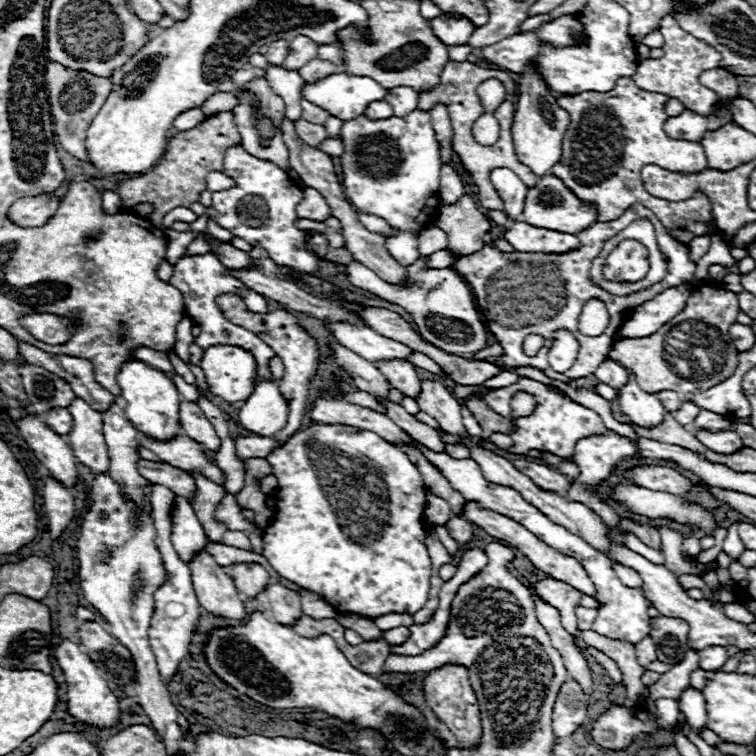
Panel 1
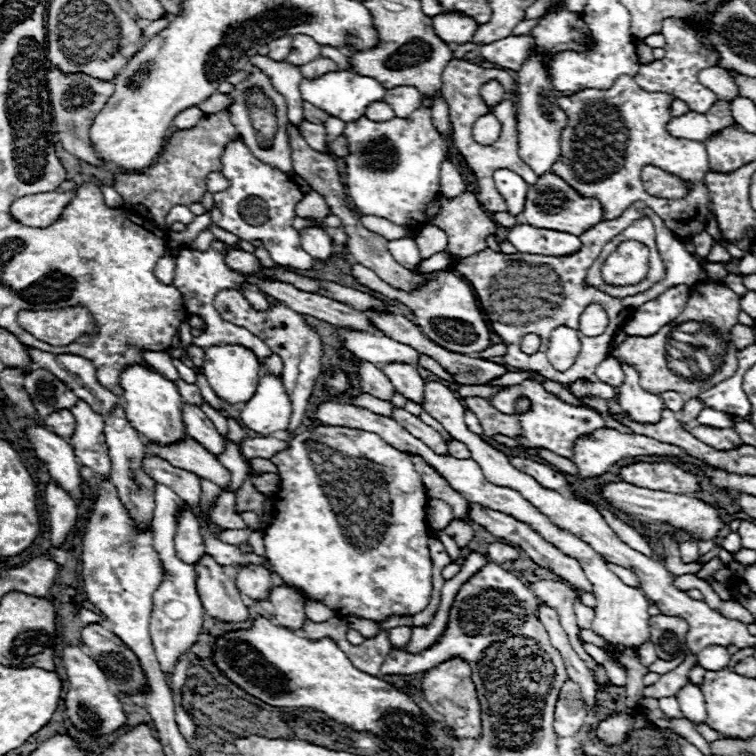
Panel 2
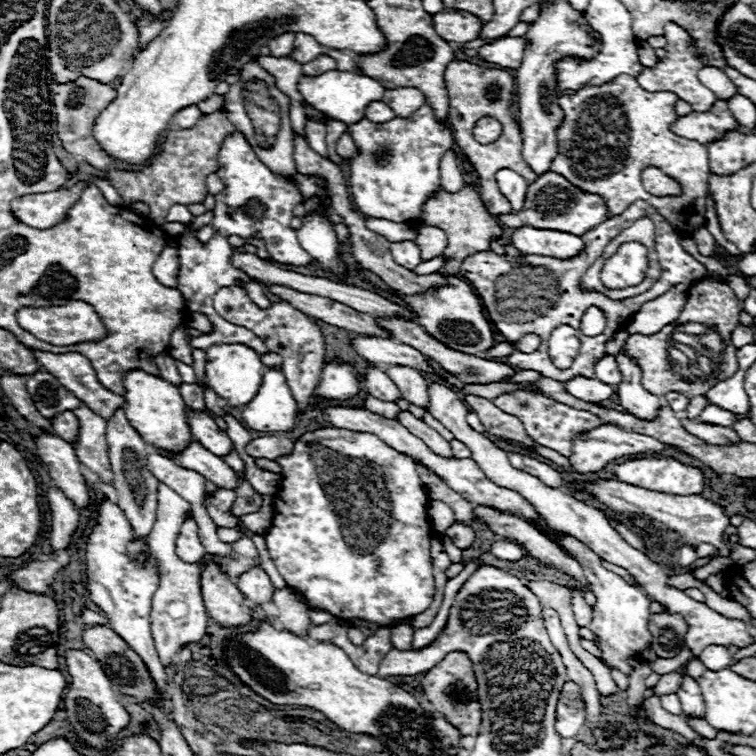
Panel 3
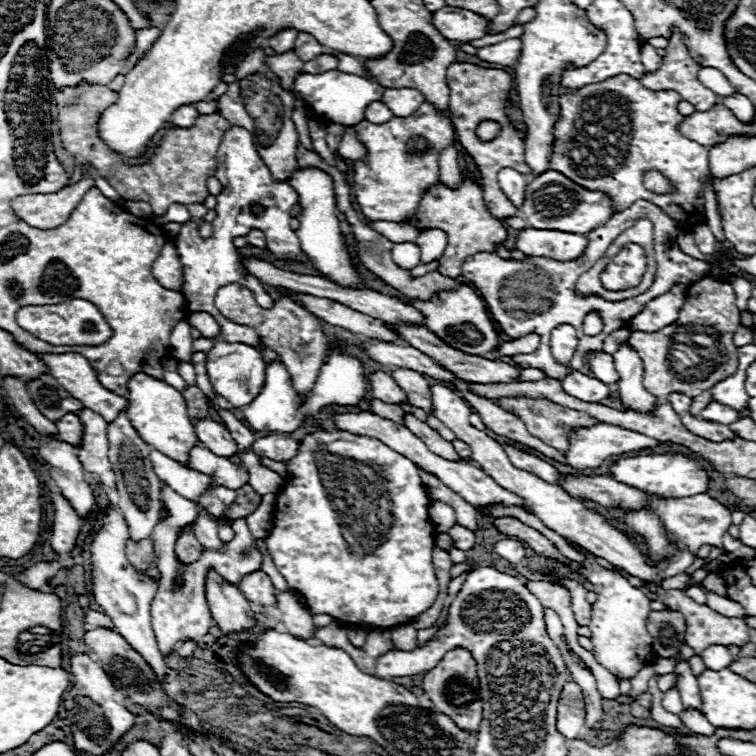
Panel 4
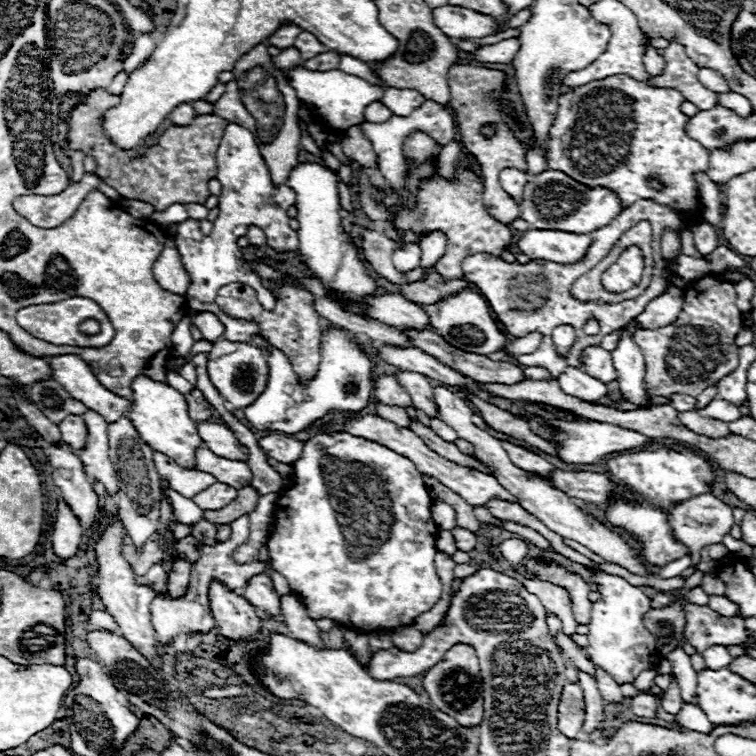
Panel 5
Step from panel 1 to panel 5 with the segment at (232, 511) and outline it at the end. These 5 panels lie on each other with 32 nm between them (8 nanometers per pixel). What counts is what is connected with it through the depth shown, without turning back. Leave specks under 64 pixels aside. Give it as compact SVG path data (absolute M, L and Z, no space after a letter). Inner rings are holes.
M216 482L210 488L198 492L198 496L194 496L192 500L202 508L202 510L218 510L226 504L230 504L234 498L238 496L236 488L230 488L228 484Z

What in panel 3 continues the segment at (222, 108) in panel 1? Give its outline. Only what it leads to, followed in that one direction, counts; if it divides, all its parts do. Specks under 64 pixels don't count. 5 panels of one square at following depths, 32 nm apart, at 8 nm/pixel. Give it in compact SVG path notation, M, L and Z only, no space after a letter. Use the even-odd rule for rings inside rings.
M212 96L212 98L204 100L202 104L196 104L196 106L198 106L198 110L202 114L214 114L214 112L218 112L222 108L222 102L224 102L224 96Z

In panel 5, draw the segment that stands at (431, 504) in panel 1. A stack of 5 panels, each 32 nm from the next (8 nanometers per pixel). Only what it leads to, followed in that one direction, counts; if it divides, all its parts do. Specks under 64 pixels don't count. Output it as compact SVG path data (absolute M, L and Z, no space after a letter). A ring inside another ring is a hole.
M434 500L432 506L432 518L438 524L440 530L450 530L456 526L456 518L454 518L454 508L450 508L450 504L442 502L442 500Z

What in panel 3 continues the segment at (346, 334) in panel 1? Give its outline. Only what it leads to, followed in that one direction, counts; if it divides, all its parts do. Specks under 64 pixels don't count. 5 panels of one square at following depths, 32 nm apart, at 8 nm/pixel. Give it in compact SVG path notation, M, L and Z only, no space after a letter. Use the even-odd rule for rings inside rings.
M360 336L352 342L356 352L366 358L368 362L374 364L406 364L418 372L428 372L434 374L432 366L428 364L426 356L420 354L416 348L396 342L396 340L386 340L386 338L376 338L376 336Z

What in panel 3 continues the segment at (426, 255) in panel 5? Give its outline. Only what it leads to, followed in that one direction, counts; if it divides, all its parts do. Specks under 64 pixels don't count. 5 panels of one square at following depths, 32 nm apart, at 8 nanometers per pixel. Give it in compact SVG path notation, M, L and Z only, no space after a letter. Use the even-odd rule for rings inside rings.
M419 226L417 230L416 244L420 248L422 260L432 260L434 256L440 256L444 252L447 246L447 236L443 230L432 226Z

